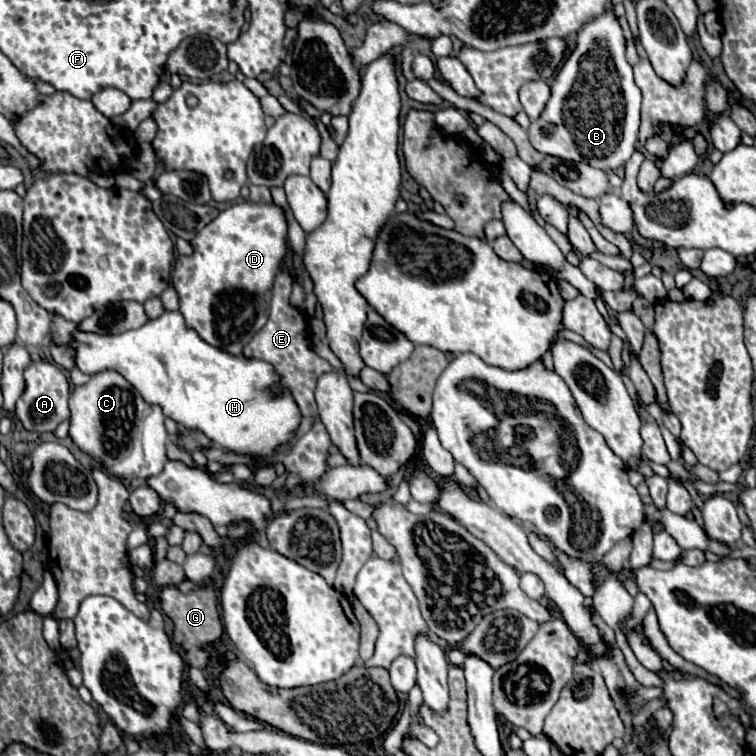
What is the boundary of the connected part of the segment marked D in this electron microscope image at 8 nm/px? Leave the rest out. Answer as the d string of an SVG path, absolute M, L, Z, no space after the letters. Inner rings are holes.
M275 202L233 204L221 210L215 220L199 230L191 240L191 246L191 256L177 256L171 278L179 296L179 312L183 314L187 326L197 330L205 342L229 354L241 354L243 346L265 326L269 318L273 280L281 270L281 262L287 254L287 216Z

